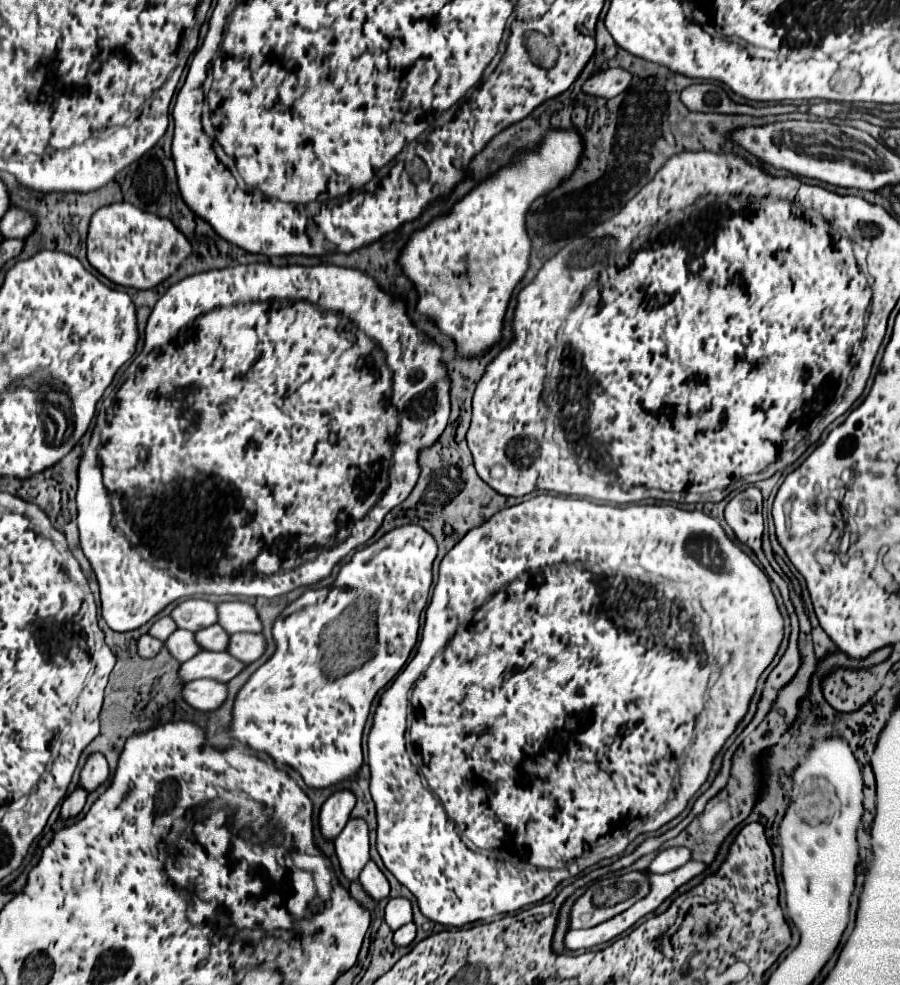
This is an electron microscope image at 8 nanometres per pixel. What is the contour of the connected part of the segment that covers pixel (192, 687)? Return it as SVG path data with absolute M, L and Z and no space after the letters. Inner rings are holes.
M192 680L182 686L182 698L196 710L216 710L226 700L226 684L216 680Z

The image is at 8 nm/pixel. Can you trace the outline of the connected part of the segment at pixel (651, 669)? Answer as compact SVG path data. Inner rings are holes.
M538 494L526 502L520 502L516 506L504 508L500 512L496 512L492 518L488 518L484 524L472 528L440 562L440 578L434 586L434 596L432 602L426 610L426 624L422 630L422 638L420 638L420 646L416 656L412 658L412 662L404 668L404 672L392 682L392 686L380 696L380 704L374 712L374 724L372 730L368 734L368 764L370 764L370 794L372 800L376 804L376 814L378 814L378 838L376 838L376 848L378 854L382 856L384 866L396 876L396 880L406 886L418 900L420 912L438 922L444 924L447 928L462 928L464 924L474 922L490 923L494 921L494 916L502 916L502 914L513 914L516 910L520 910L526 904L534 904L542 898L546 898L562 880L572 878L576 874L580 874L582 870L586 870L588 866L594 866L596 862L600 862L602 858L610 858L614 854L622 854L626 850L626 846L644 832L654 832L660 826L664 826L666 822L670 822L672 818L676 818L688 804L688 800L696 794L696 790L706 782L710 766L712 766L712 758L720 752L720 748L724 746L726 738L734 732L736 724L742 720L742 716L748 710L748 702L754 694L756 688L756 680L758 676L764 672L764 668L772 662L778 644L782 640L782 616L780 610L776 606L774 594L770 590L770 580L768 576L750 560L750 556L746 556L736 542L726 536L726 532L720 528L720 524L708 514L698 512L698 510L685 510L671 503L654 503L654 504L607 504L593 502L592 498L564 498L564 496L552 496L552 494ZM644 574L650 574L649 579L640 580ZM408 706L412 706L412 744L414 744L414 752L418 756L418 762L414 764L414 760L410 758L409 749L406 747L405 734L408 729ZM706 710L704 714L704 724L696 724L700 712ZM422 776L426 776L430 788L424 788L422 784ZM468 844L474 844L476 848L470 848Z

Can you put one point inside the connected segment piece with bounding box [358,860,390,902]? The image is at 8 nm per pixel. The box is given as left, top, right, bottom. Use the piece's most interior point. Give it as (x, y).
(374, 883)

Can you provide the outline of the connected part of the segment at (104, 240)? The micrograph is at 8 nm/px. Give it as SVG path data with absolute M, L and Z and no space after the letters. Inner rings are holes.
M114 202L94 212L88 230L88 260L108 280L130 288L156 288L192 254L190 242L174 224L130 202Z

